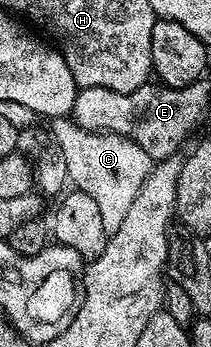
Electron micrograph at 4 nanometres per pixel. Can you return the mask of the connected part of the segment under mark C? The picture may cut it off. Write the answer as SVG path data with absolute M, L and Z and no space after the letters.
M66 117L53 120L49 126L49 134L64 157L67 180L96 201L106 228L119 227L132 201L136 201L136 193L140 193L144 177L148 177L152 166L150 155L123 135L86 131Z

